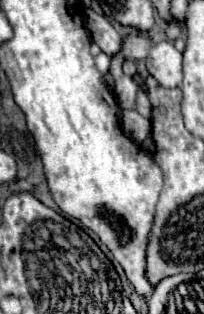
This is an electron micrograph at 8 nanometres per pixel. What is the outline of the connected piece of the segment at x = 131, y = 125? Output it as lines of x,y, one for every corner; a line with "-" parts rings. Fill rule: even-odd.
122,111
122,129
136,141
142,143
150,133
150,121
144,119
138,111

